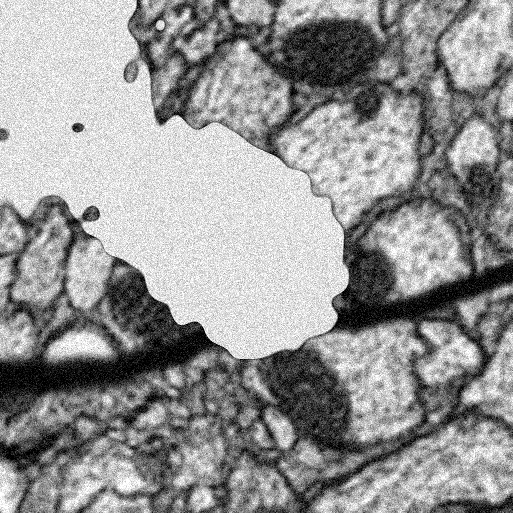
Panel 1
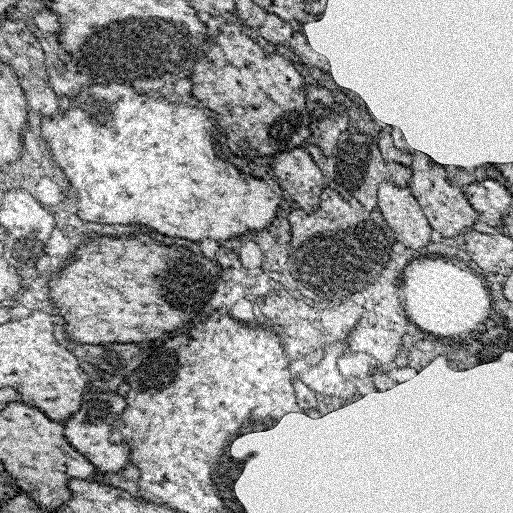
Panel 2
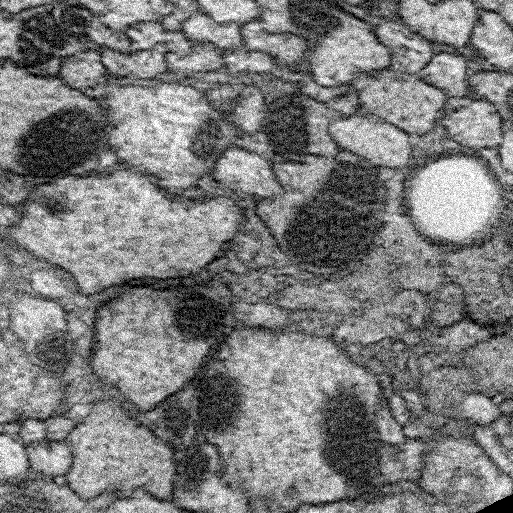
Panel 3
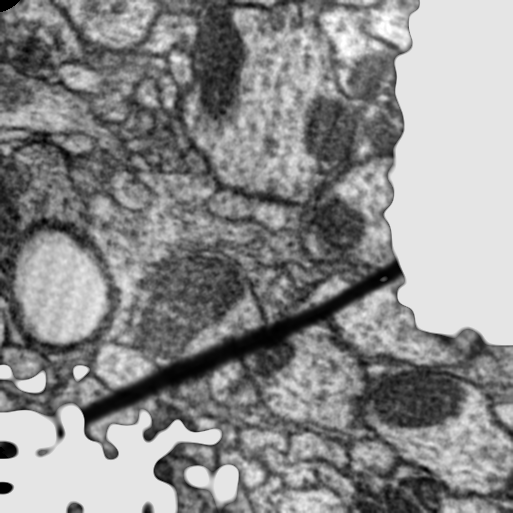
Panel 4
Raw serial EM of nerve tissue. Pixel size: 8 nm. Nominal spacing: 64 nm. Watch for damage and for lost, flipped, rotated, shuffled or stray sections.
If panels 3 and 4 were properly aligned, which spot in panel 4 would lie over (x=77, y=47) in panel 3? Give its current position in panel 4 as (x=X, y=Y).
(x=372, y=482)

